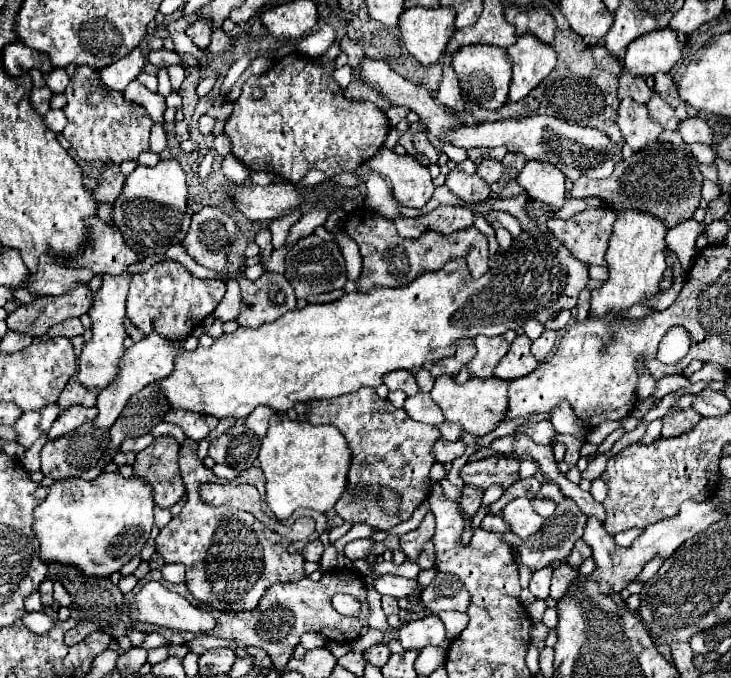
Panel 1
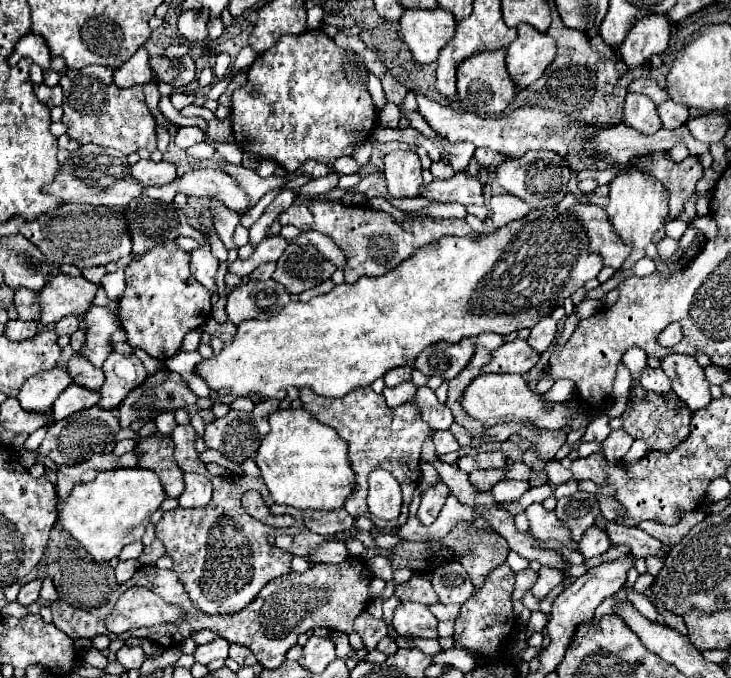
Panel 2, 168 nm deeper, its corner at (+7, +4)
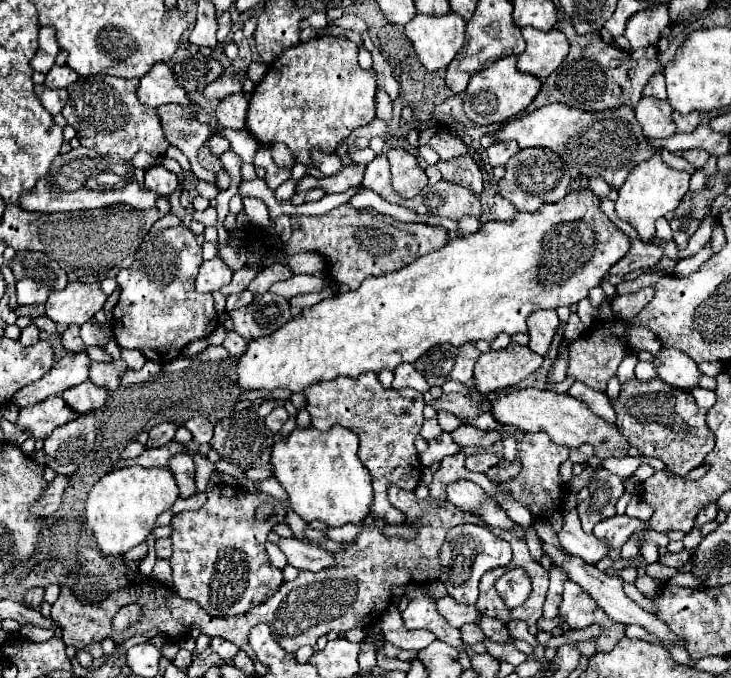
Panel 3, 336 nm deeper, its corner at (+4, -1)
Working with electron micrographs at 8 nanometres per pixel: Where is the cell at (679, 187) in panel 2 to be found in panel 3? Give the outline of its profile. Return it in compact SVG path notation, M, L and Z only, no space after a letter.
M692 149L692 151L684 151L684 159L690 161L696 169L702 169L704 163L708 161L708 153L706 151L700 151L700 149Z

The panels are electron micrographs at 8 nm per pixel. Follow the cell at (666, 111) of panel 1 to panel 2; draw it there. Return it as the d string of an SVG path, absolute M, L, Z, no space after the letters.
M667 100L659 106L659 116L665 128L679 128L689 120L689 108L675 104L673 100Z

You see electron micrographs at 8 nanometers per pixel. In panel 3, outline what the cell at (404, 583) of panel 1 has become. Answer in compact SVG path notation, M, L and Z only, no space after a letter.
M440 597L436 599L436 611L452 625L452 627L462 627L464 623L478 623L480 611L476 607L466 607L458 605L452 597Z

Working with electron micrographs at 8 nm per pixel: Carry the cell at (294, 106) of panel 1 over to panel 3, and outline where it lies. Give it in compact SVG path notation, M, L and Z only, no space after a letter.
M332 35L284 49L250 95L246 131L264 147L284 143L294 161L306 167L312 167L312 149L334 153L354 129L368 125L376 115L376 75L362 69L356 55L356 43Z

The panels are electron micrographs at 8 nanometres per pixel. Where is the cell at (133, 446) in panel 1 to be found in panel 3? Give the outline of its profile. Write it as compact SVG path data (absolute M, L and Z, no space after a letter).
M160 423L160 425L154 425L150 429L150 437L148 437L148 443L146 447L162 447L164 443L170 443L174 439L174 433L176 433L176 425L174 423Z

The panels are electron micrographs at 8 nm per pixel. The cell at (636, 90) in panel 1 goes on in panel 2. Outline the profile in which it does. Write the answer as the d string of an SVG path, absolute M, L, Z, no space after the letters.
M639 78L639 80L635 80L635 82L629 86L629 92L645 94L645 96L649 96L657 106L663 104L663 102L669 98L667 92L665 92L655 80L651 80L651 78Z

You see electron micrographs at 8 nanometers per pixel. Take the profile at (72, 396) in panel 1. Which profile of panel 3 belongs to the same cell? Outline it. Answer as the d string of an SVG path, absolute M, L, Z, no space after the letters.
M112 361L112 363L92 363L90 365L90 381L98 387L104 387L106 391L114 391L118 387L118 377L126 369L124 361Z

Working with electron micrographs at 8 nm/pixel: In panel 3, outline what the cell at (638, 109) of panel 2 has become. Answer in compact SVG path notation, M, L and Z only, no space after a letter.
M642 97L634 111L648 139L664 139L676 133L676 125L672 123L672 107L668 105L668 101Z

